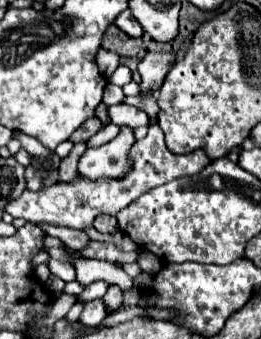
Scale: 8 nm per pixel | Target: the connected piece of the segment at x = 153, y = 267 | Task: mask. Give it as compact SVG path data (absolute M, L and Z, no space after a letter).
M143 252L137 262L139 262L141 270L147 272L147 274L157 274L159 268L161 268L161 260L155 254L151 254L151 252Z

